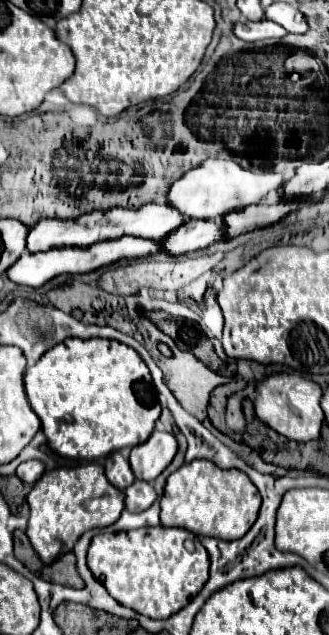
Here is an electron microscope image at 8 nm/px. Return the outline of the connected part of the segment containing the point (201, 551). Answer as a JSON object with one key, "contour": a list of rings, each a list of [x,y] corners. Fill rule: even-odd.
{"contour":[[[154,526],[154,528],[138,528],[116,534],[106,532],[94,536],[88,550],[88,568],[106,586],[110,596],[120,604],[124,604],[126,608],[132,608],[148,618],[170,618],[172,614],[188,606],[188,602],[192,602],[192,598],[206,584],[210,556],[206,554],[206,548],[200,544],[200,538],[190,530]]]}

